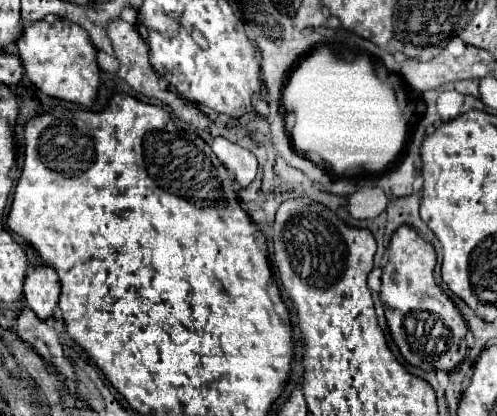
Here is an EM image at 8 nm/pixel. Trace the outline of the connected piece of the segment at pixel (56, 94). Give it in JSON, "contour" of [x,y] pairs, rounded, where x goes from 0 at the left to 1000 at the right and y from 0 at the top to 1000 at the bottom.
{"contour":[[[109,43],[109,53],[80,48],[48,67],[32,115],[52,183],[76,216],[105,236],[153,245],[165,255],[185,255],[193,245],[201,207],[201,163],[193,139],[197,120],[185,111],[185,91],[177,91],[165,63],[125,43]]]}

